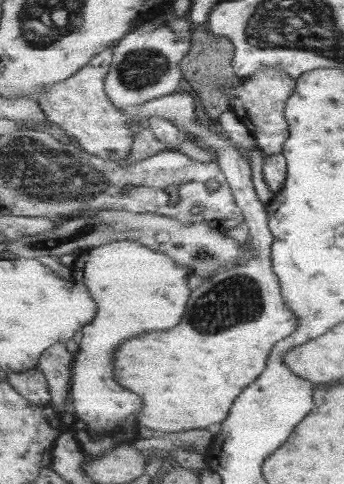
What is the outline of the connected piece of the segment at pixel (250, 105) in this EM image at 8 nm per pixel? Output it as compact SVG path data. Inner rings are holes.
M263 67L257 74L242 79L234 87L224 88L234 113L251 131L257 148L265 155L281 154L284 151L285 141L290 135L289 123L285 116L286 104L296 86L296 80L281 67Z

